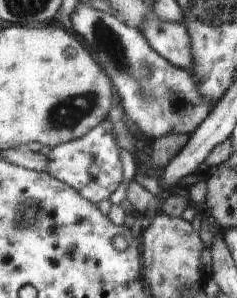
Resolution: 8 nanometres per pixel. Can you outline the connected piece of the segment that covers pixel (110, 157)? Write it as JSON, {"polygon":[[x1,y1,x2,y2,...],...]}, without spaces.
{"polygon":[[111,121,101,122,84,137,53,147,47,157,45,171,68,183,86,199,98,204,101,200,109,199,123,180,119,149,112,132]]}

